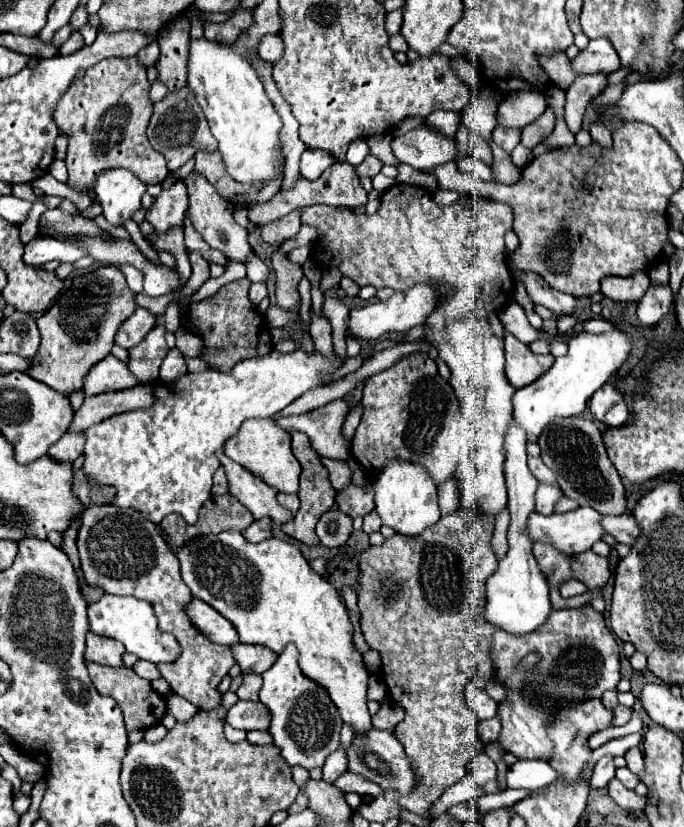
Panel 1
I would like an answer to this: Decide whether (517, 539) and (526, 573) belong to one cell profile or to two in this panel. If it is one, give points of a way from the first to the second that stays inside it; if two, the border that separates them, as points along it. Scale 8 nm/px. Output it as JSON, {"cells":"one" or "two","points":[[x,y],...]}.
{"cells":"one","points":[[521,556]]}

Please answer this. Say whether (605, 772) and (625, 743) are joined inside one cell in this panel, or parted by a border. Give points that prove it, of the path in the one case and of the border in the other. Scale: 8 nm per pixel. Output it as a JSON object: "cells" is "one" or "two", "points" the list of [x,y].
{"cells":"two","points":[[589,783],[590,779],[592,779],[596,763],[605,756],[614,758]]}

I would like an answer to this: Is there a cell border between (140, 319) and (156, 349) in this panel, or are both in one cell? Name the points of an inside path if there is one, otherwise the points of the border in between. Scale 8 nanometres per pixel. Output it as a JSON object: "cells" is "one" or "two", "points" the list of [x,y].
{"cells":"two","points":[[129,350],[132,350],[144,340],[144,337],[155,327],[158,320]]}

